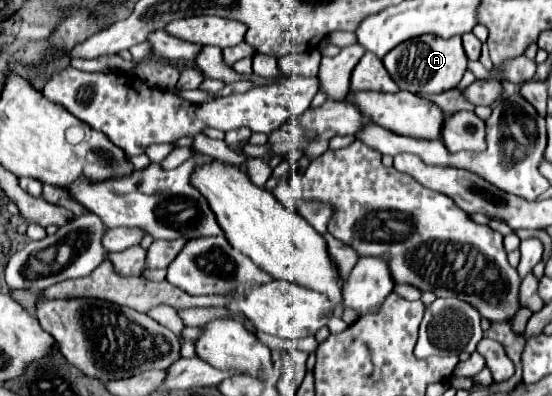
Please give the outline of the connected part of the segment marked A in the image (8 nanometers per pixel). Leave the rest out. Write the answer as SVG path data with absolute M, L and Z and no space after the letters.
M424 34L420 38L412 38L396 46L396 50L390 50L382 58L382 62L388 74L392 76L392 80L398 84L398 88L408 90L412 94L440 94L450 88L456 88L468 68L468 58L464 54L460 36L452 36L444 40Z

